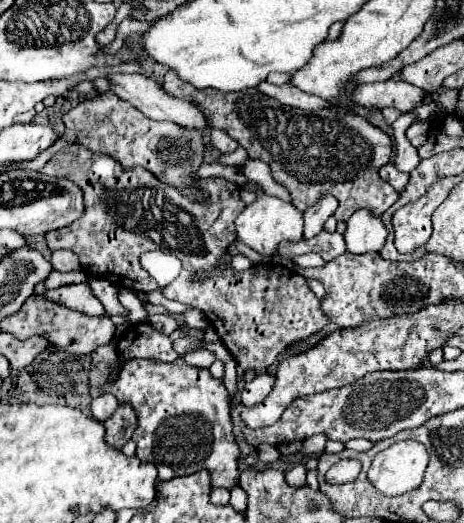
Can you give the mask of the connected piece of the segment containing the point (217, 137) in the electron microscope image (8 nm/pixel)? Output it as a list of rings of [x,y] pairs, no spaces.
[[[212,129],[212,131],[210,131],[210,139],[212,139],[212,145],[214,145],[216,149],[220,149],[222,153],[234,151],[234,149],[238,147],[238,143],[236,143],[226,131],[220,131],[220,129]]]

